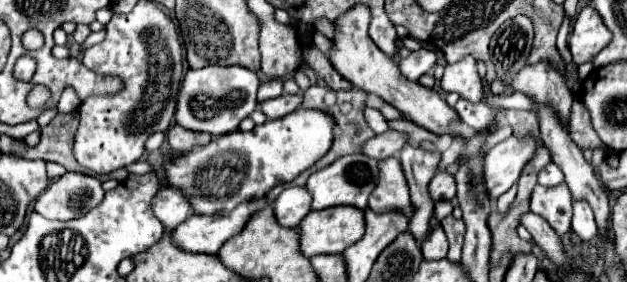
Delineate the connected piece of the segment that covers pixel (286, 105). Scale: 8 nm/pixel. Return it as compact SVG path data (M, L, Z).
M296 93L296 95L280 95L280 97L274 97L270 101L262 101L260 103L260 109L262 113L268 117L268 119L280 119L292 111L296 111L302 103L302 95Z

